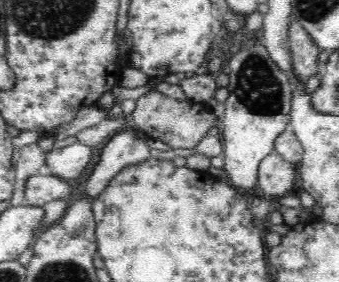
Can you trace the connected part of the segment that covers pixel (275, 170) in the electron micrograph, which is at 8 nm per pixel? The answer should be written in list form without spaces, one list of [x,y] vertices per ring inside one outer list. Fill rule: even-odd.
[[[271,151],[256,171],[256,186],[258,193],[271,197],[283,197],[289,195],[295,184],[296,165],[283,160],[277,152]]]

